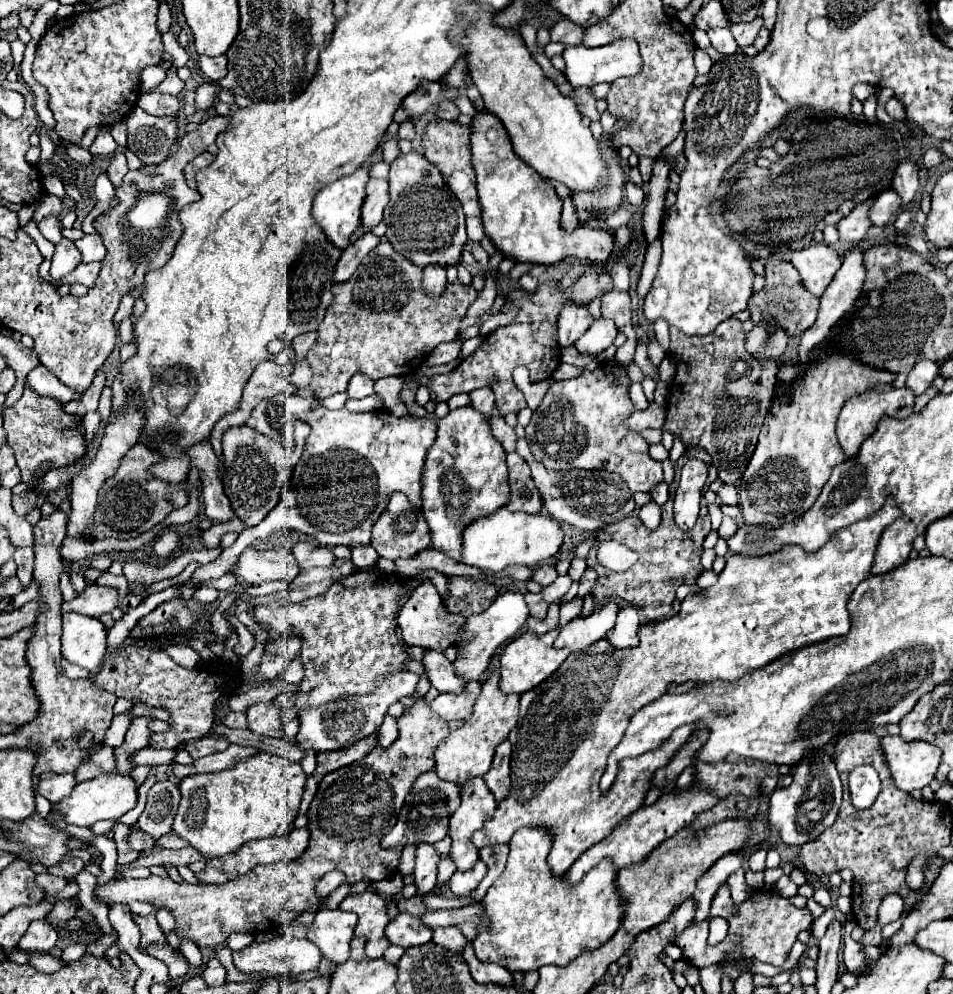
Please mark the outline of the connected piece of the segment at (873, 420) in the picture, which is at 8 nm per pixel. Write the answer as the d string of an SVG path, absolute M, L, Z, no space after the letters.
M884 387L884 389L866 389L864 393L852 397L840 411L838 415L838 443L844 449L846 457L856 457L856 453L860 451L860 445L876 431L878 421L888 415L894 419L908 419L912 415L912 407L914 407L914 393L904 387L904 389L894 389L894 387Z

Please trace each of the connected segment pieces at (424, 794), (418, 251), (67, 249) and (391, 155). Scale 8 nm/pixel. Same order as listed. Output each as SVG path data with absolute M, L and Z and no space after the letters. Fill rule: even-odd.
M424 773L420 775L412 791L408 793L404 807L398 815L398 823L394 829L384 835L382 847L396 847L396 845L412 845L412 843L436 843L448 835L448 819L450 813L454 813L460 807L460 791L454 783L442 781L436 773Z
M410 151L406 155L400 155L392 165L390 165L390 201L384 209L384 223L388 225L386 239L392 241L392 247L402 253L406 259L410 259L416 265L432 265L438 263L442 267L456 265L460 261L464 241L466 241L466 217L462 211L460 201L452 195L452 191L444 185L442 175L438 167L430 165L422 153Z
M62 239L56 245L56 253L52 257L52 267L50 267L50 275L54 281L64 279L72 269L76 269L76 265L80 263L80 251L76 249L76 245L68 239Z
M390 137L382 143L382 159L386 163L392 163L396 157L400 155L400 149L398 149L398 139L396 137Z

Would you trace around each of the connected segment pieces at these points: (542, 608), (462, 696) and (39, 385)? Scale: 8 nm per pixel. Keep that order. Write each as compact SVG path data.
M526 593L526 605L528 605L528 609L530 609L530 615L534 615L534 617L540 617L540 619L544 619L546 617L546 609L548 609L548 605L546 605L546 601L540 597L540 593Z
M468 681L462 693L442 693L430 703L430 707L444 721L468 719L472 715L472 705L474 705L480 689L482 689L480 681Z
M44 365L36 367L34 373L28 373L28 377L26 377L26 387L30 387L32 391L36 391L38 395L54 397L54 399L58 399L60 403L80 399L80 393L76 393L76 391L72 391L70 387L62 385Z

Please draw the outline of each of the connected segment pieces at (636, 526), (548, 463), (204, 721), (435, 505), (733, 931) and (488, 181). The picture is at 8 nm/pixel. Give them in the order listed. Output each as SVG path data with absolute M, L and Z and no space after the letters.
M686 447L686 453L674 465L675 478L674 483L670 485L670 499L668 499L666 505L662 505L662 523L656 531L648 531L636 515L630 515L630 517L622 519L620 523L612 523L612 525L608 525L608 527L604 527L596 533L598 541L614 539L618 543L624 543L626 547L630 547L632 551L636 551L640 555L638 563L632 569L616 573L616 571L610 571L610 569L604 569L602 565L598 565L596 545L590 549L590 555L586 559L588 567L592 567L598 575L608 575L608 581L594 591L596 605L604 605L604 603L608 603L612 599L618 599L618 597L626 603L632 603L632 605L672 605L676 587L682 585L682 583L694 585L698 575L704 571L704 567L700 565L700 555L702 555L702 541L710 531L707 501L705 499L701 500L700 517L698 517L692 531L678 529L676 523L674 523L674 513L672 513L672 495L678 487L681 469L690 457L698 457L700 461L711 464L710 456L702 447Z
M616 361L602 363L594 371L584 371L580 377L574 379L554 381L542 405L534 411L526 427L526 439L530 443L532 455L538 461L544 461L546 469L580 467L580 469L604 469L610 473L618 473L632 493L636 491L650 493L656 485L662 483L662 463L650 459L648 441L638 431L632 431L628 429L628 425L624 425L624 417L628 417L628 413L634 413L634 405L630 401L628 391L630 391L630 379L626 367Z
M132 643L128 647L118 647L104 659L104 665L94 675L94 683L98 689L106 689L132 703L140 701L150 707L166 709L170 713L170 729L164 733L152 733L148 737L148 747L176 749L182 743L208 735L214 723L214 703L218 701L218 697L224 693L232 695L236 687L246 683L246 679L242 677L238 665L232 665L222 657L200 661L196 671L190 671L174 663L164 651Z
M460 407L450 411L444 419L438 421L438 437L426 455L424 477L422 477L422 513L430 525L432 549L446 553L454 561L460 561L460 541L464 525L480 517L490 517L496 509L508 503L508 469L506 469L506 453L502 445L492 437L490 425L484 417L472 407Z
M728 883L720 885L720 889L716 891L716 897L712 899L712 909L710 909L710 919L712 917L724 917L730 923L728 935L722 943L718 945L708 945L708 921L700 923L700 925L690 925L686 927L680 937L676 937L676 945L682 949L684 957L690 959L690 963L698 969L714 965L714 963L724 963L728 959L756 959L762 963L770 963L770 965L784 965L786 955L790 951L790 947L796 941L796 935L802 929L808 929L812 925L812 915L810 911L798 909L794 907L788 899L784 899L780 893L772 893L772 891L760 891L754 893L750 899L746 899L740 905L740 913L732 915L732 897L730 897L730 887Z
M476 111L470 131L472 167L476 171L476 189L482 207L484 231L504 257L522 263L532 261L556 265L570 256L604 263L612 255L614 233L610 229L578 227L568 233L560 227L562 201L546 183L546 179L542 179L514 153L508 133L496 115L490 115L488 111Z

